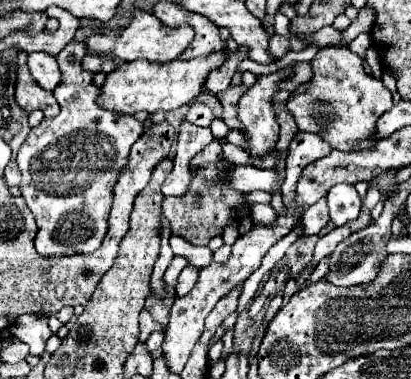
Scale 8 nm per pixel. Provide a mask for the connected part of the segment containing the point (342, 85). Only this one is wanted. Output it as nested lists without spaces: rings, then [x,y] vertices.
[[[344,46],[320,48],[310,64],[312,64],[312,78],[308,82],[306,92],[290,96],[286,102],[286,110],[294,116],[298,130],[318,134],[336,150],[362,150],[374,146],[376,140],[370,140],[370,132],[374,132],[378,116],[382,116],[382,112],[386,112],[386,108],[392,106],[392,92],[382,84],[382,80],[366,74],[360,56],[356,56]]]

